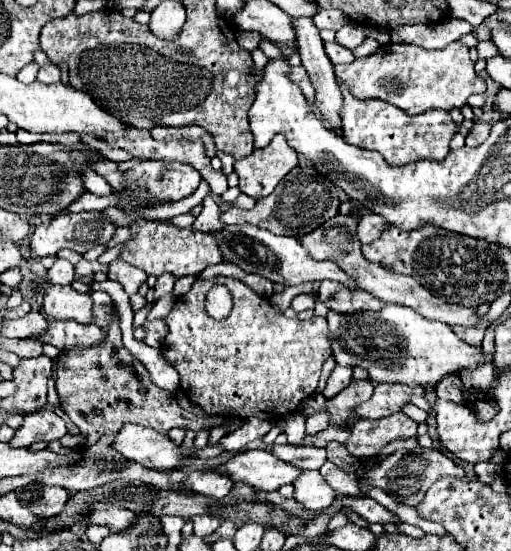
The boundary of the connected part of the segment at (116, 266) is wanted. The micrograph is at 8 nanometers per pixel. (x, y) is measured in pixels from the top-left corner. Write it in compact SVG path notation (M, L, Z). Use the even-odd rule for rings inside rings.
M121 256L115 258L115 260L109 264L107 276L109 276L111 280L119 282L129 296L133 296L133 294L139 290L139 286L147 280L147 274L145 274L143 270L127 264Z

